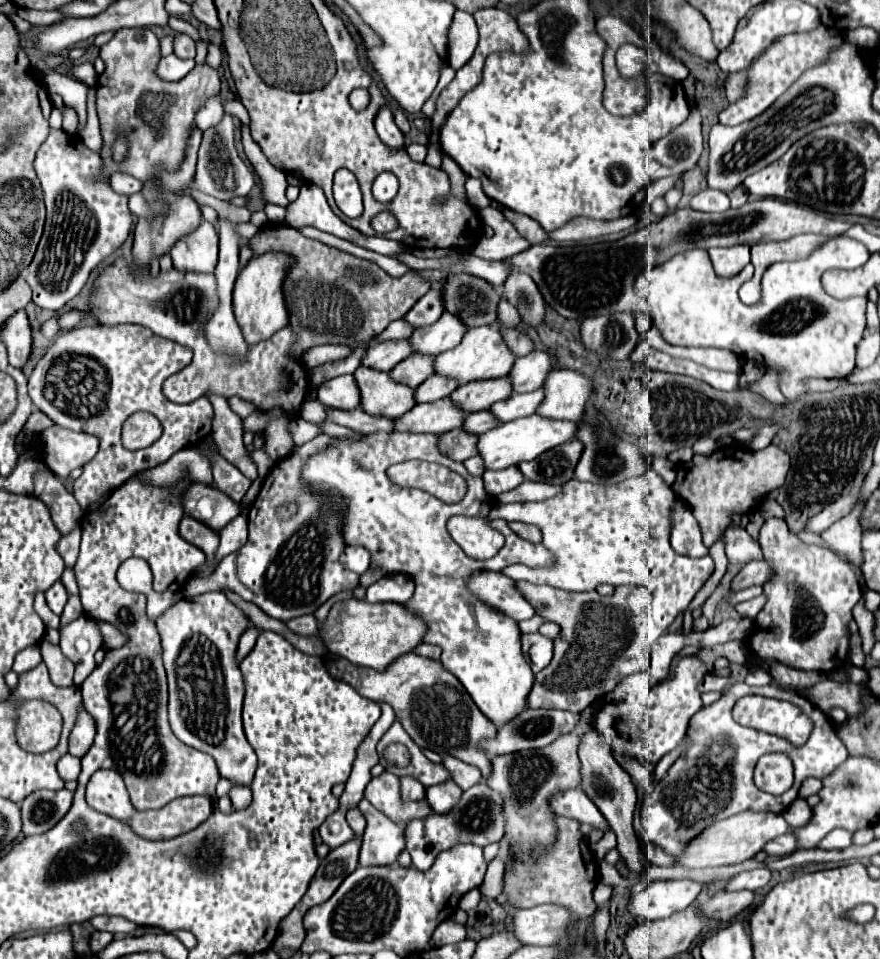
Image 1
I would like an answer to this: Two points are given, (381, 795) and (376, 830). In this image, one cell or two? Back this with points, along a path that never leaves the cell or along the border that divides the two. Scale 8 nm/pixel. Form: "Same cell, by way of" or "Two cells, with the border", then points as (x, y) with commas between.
Two cells, with the border (364, 798), (370, 801), (375, 809), (378, 809), (383, 815), (390, 818), (391, 821), (405, 825)

